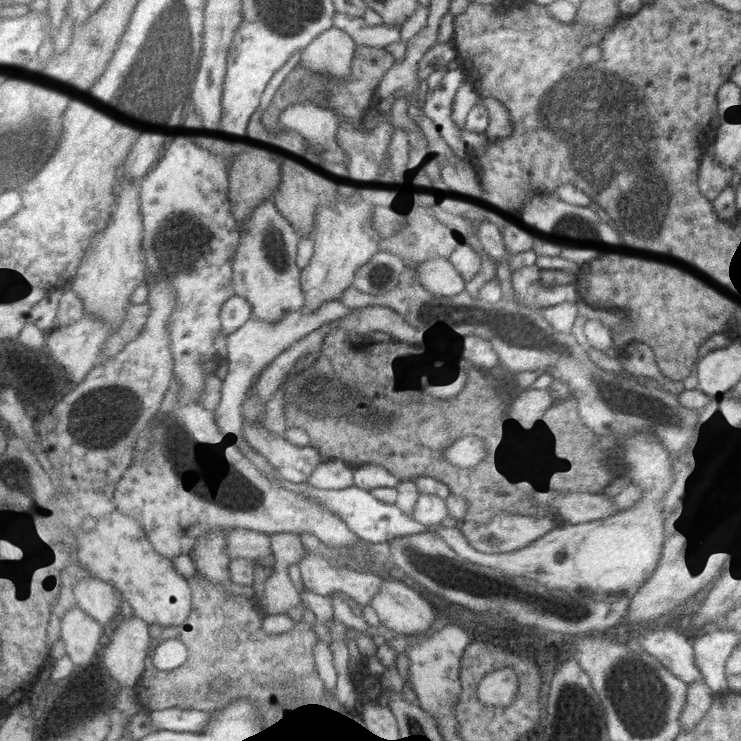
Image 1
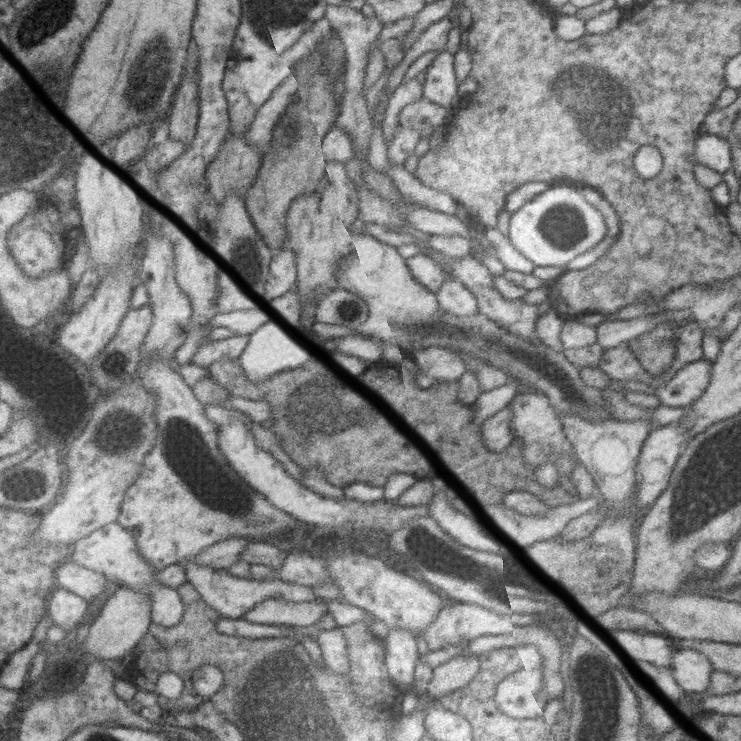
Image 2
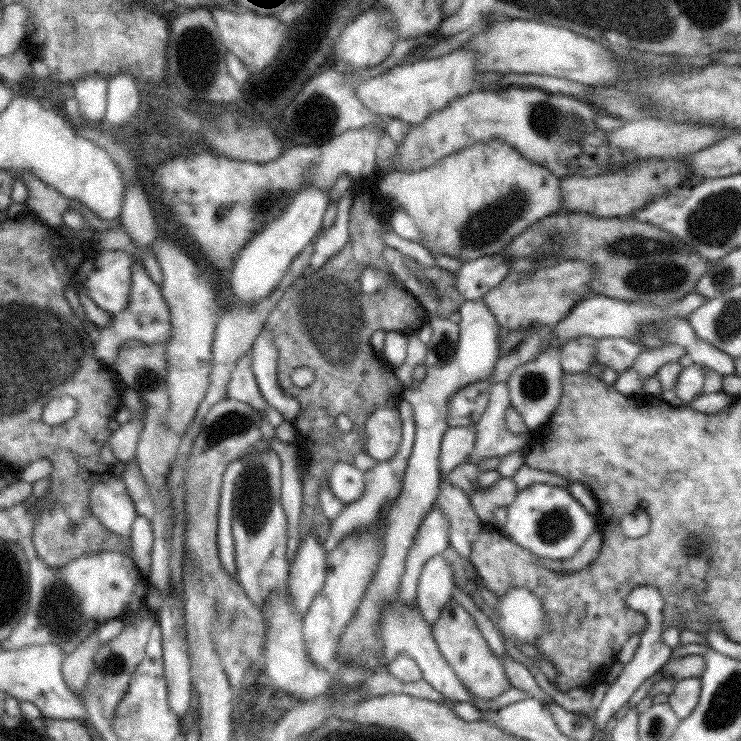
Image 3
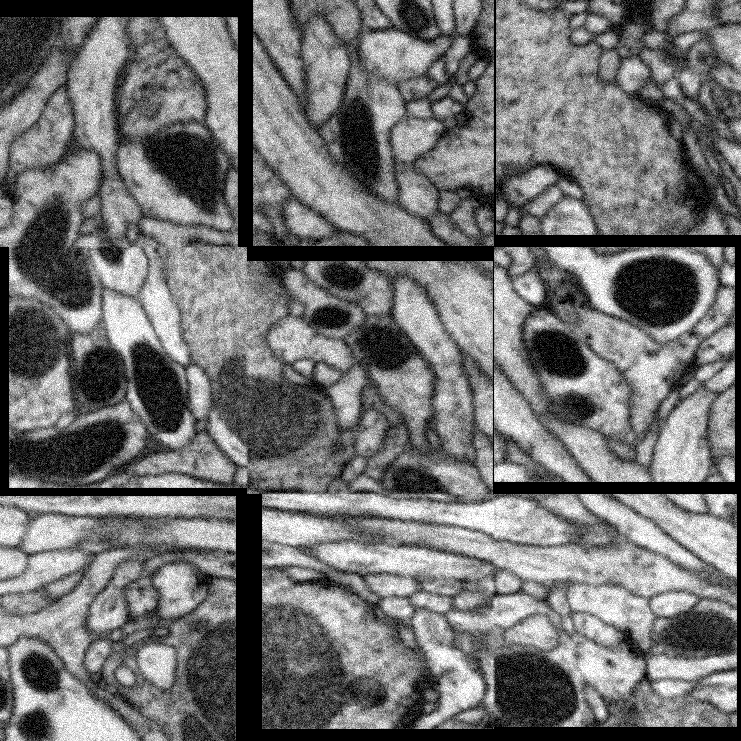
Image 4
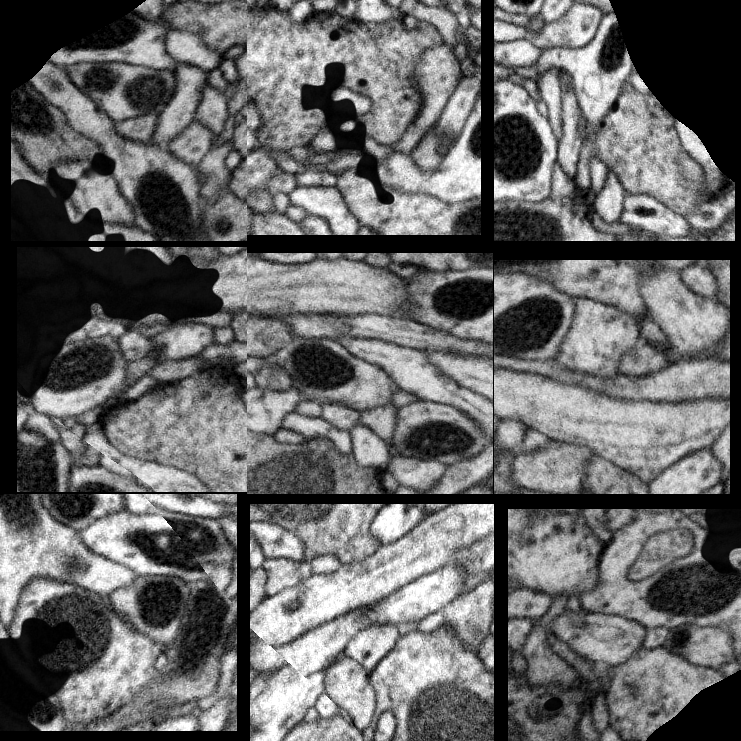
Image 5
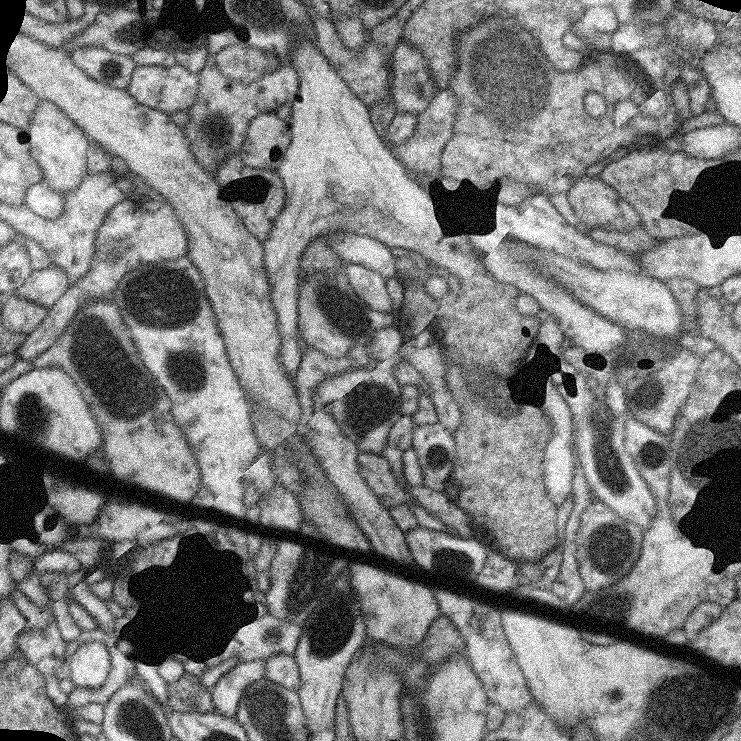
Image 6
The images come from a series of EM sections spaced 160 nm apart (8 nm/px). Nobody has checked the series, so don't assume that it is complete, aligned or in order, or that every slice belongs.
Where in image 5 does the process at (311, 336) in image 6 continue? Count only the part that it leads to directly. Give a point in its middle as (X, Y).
(426, 428)

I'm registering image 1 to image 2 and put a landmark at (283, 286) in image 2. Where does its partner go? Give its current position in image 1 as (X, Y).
(307, 245)

